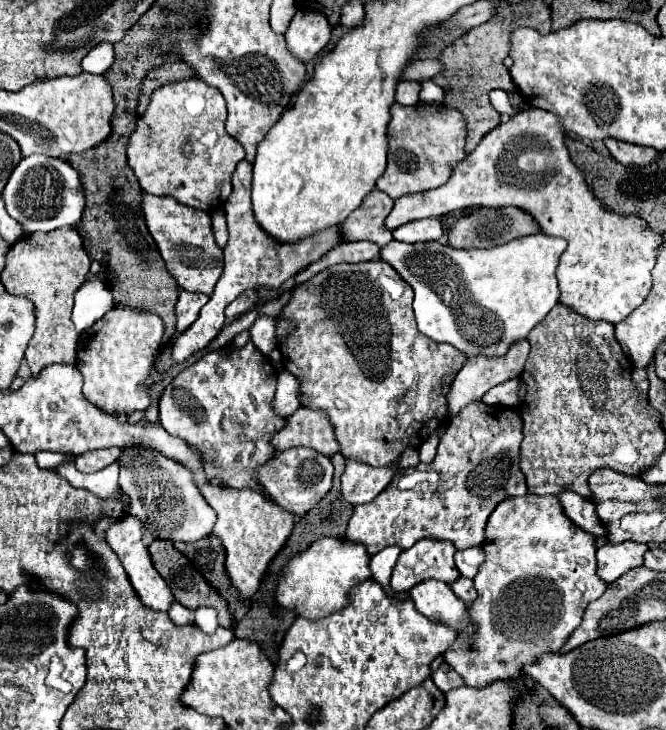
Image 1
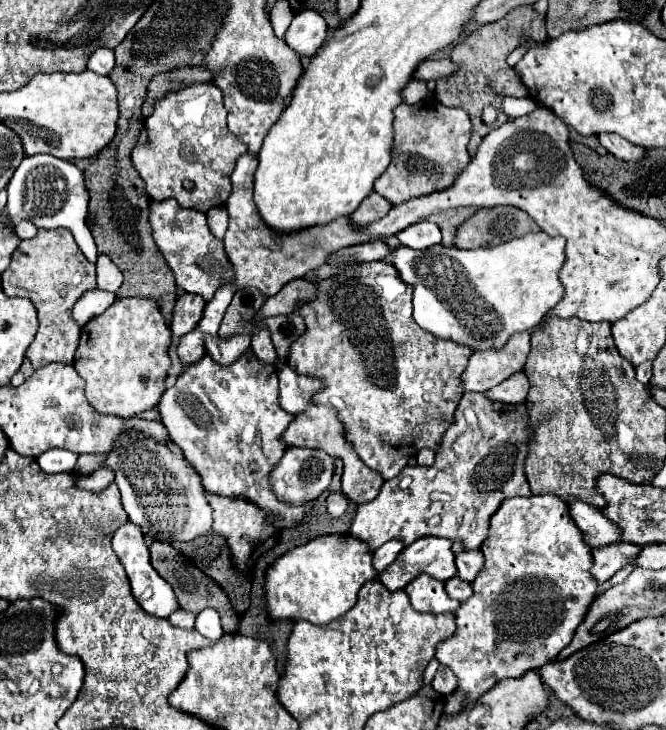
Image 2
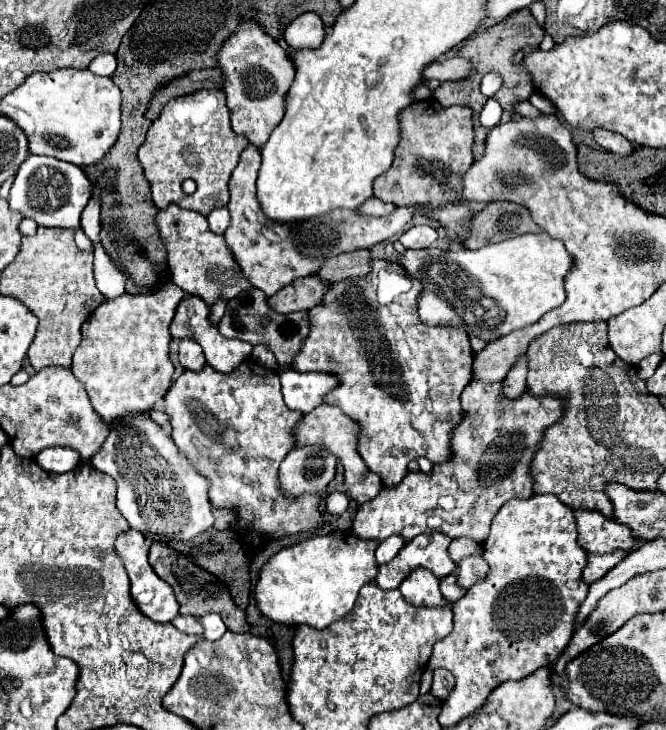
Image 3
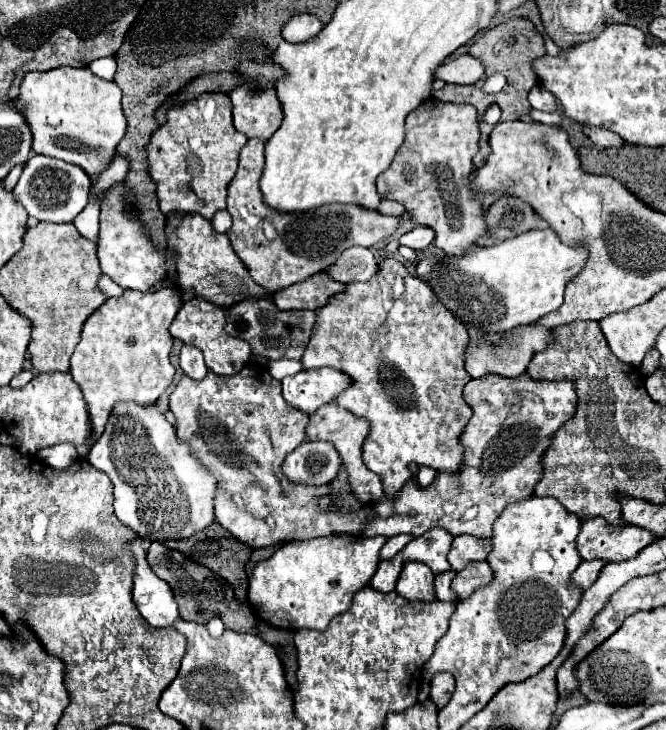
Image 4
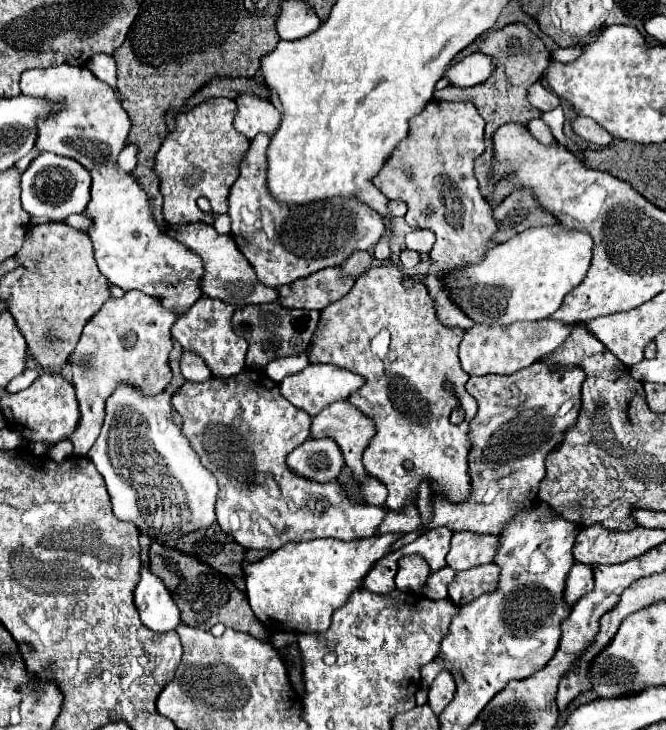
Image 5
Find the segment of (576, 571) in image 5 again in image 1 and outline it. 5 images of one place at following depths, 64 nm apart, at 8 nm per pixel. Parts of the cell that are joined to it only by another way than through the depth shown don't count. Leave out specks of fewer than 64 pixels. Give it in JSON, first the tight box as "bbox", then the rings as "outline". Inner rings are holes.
{"bbox":[596,540,648,584],"outline":[[[630,540],[622,544],[600,544],[596,552],[600,578],[610,584],[630,568],[642,566],[644,552],[648,552],[646,544]]]}

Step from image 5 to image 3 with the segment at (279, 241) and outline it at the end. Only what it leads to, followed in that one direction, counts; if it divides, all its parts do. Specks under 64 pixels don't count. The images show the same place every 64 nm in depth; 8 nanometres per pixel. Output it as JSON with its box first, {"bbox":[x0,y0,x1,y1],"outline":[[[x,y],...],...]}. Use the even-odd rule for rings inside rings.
{"bbox":[224,144,420,296],"outline":[[[250,144],[240,154],[240,162],[230,178],[228,210],[232,220],[228,230],[224,232],[224,238],[244,278],[250,284],[258,284],[258,288],[266,296],[274,296],[296,278],[316,274],[326,258],[334,258],[348,250],[372,248],[378,242],[402,234],[410,224],[410,220],[414,218],[414,214],[420,210],[418,206],[400,206],[390,216],[382,218],[360,216],[356,210],[334,210],[322,218],[304,220],[300,224],[276,224],[272,220],[266,220],[256,200],[258,168],[260,168],[260,150]]]}

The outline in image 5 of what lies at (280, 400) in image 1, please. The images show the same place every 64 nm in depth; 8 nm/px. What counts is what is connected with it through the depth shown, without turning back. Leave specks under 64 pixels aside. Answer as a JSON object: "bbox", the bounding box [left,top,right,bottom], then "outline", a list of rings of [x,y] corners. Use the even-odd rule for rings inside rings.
{"bbox":[278,364,364,416],"outline":[[[310,364],[302,372],[286,376],[278,384],[278,388],[280,388],[280,394],[290,404],[294,404],[296,408],[308,412],[310,416],[316,416],[324,406],[328,406],[328,404],[332,404],[336,400],[346,400],[362,384],[364,384],[364,378],[358,376],[358,374],[352,374],[350,370],[342,370],[342,368],[332,366],[332,364]]]}

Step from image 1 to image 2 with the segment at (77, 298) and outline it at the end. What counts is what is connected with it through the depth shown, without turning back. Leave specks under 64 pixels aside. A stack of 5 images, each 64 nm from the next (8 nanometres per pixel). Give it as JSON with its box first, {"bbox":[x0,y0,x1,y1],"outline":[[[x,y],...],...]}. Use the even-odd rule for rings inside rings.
{"bbox":[8,154,116,326],"outline":[[[50,154],[26,156],[8,182],[8,214],[14,220],[30,220],[36,228],[68,228],[76,236],[76,242],[86,258],[96,264],[96,244],[84,222],[88,214],[88,192],[82,172],[72,162],[60,160]],[[92,288],[92,290],[86,290],[74,310],[72,310],[72,318],[76,320],[78,326],[82,326],[84,322],[96,318],[96,314],[100,316],[106,308],[110,308],[110,304],[116,300],[116,296],[112,292],[106,292],[106,290],[100,290],[100,288]]]}

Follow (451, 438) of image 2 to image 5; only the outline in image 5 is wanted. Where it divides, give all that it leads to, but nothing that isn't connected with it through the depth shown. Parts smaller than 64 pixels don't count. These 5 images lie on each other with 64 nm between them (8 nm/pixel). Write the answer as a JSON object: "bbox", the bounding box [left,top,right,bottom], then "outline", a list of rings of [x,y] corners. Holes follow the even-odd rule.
{"bbox":[376,362,584,534],"outline":[[[534,362],[532,366],[512,374],[512,376],[472,376],[466,384],[466,390],[470,396],[476,398],[478,402],[478,412],[470,422],[470,432],[468,432],[468,440],[470,440],[470,452],[468,452],[468,476],[470,476],[470,498],[456,504],[450,502],[442,492],[434,492],[432,494],[432,520],[428,522],[428,526],[422,524],[420,518],[420,510],[418,510],[418,498],[412,496],[412,504],[408,504],[408,508],[404,508],[404,512],[392,512],[388,508],[386,516],[378,528],[376,534],[406,534],[406,532],[426,532],[438,526],[446,526],[452,532],[476,532],[476,534],[500,534],[504,522],[508,522],[514,512],[518,508],[524,508],[526,504],[530,504],[532,500],[538,500],[538,484],[546,474],[544,468],[544,460],[546,454],[556,448],[562,442],[562,434],[564,428],[574,426],[576,416],[580,412],[580,386],[584,382],[584,372],[580,368],[570,368],[570,370],[552,370],[546,368],[540,362]]]}

